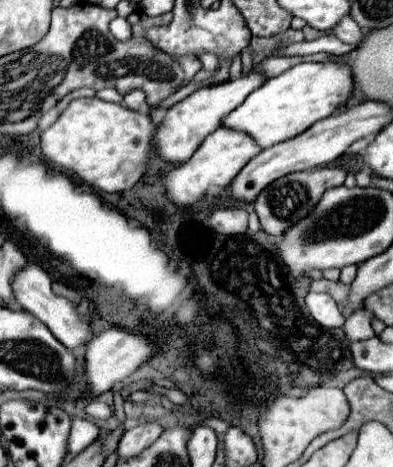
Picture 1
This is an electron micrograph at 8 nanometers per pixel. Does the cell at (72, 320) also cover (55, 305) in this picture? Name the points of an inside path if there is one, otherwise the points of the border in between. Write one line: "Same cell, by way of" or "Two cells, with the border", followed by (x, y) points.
Same cell, by way of (64, 313)

